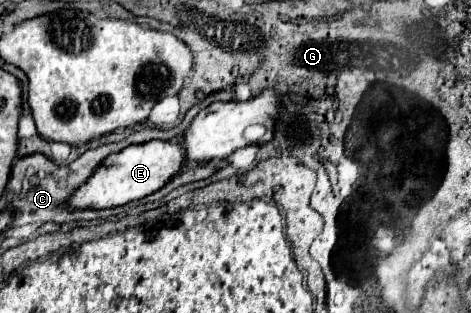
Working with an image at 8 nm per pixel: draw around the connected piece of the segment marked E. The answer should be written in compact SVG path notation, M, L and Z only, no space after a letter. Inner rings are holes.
M154 140L148 144L136 144L124 148L120 154L110 154L104 160L104 166L80 186L80 190L72 192L72 198L68 198L66 208L68 210L104 210L104 208L114 208L122 206L132 200L140 200L156 190L160 190L172 176L174 172L182 166L184 162L184 148L180 142L164 142L164 140Z

